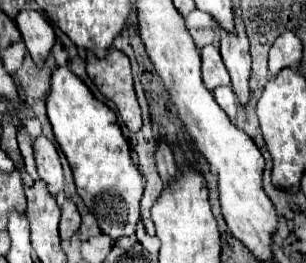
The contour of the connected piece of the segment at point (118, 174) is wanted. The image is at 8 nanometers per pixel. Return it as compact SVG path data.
M66 65L58 67L52 73L52 91L48 95L46 107L48 107L48 119L50 119L52 129L54 129L54 137L56 137L62 153L66 155L66 159L70 163L72 173L74 173L76 191L82 197L82 201L86 203L86 207L90 209L90 213L96 217L102 233L110 235L114 241L120 237L136 233L136 225L140 221L140 197L142 197L146 179L144 179L142 171L138 171L138 167L132 161L130 145L122 135L116 113L106 103L98 101L92 95L92 91Z

